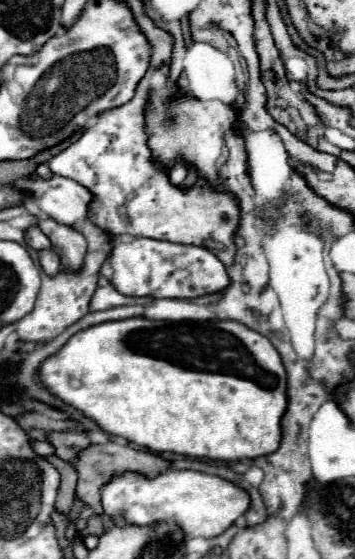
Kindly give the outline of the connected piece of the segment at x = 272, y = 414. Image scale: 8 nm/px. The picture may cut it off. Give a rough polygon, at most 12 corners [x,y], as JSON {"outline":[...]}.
{"outline":[[105,321],[35,379],[105,433],[237,461],[287,373],[239,321]]}

